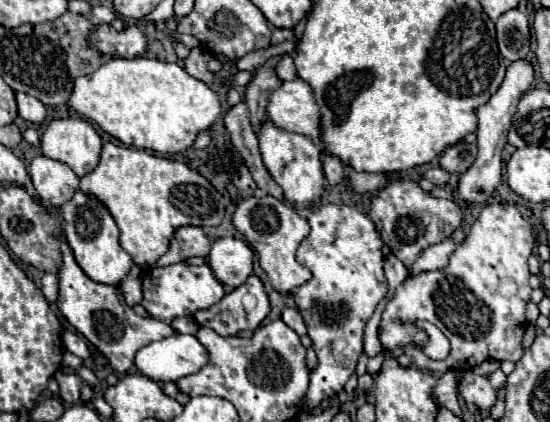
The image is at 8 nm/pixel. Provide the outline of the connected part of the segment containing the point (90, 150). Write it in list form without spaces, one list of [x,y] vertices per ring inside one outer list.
[[[81,117],[53,119],[41,137],[43,155],[69,165],[77,177],[91,173],[99,163],[101,137]]]

